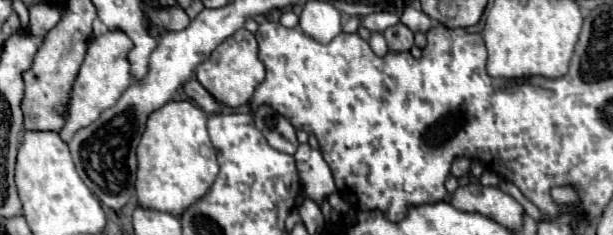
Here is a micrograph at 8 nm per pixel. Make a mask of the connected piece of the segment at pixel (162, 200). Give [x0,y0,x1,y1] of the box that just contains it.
[137,100,219,214]

